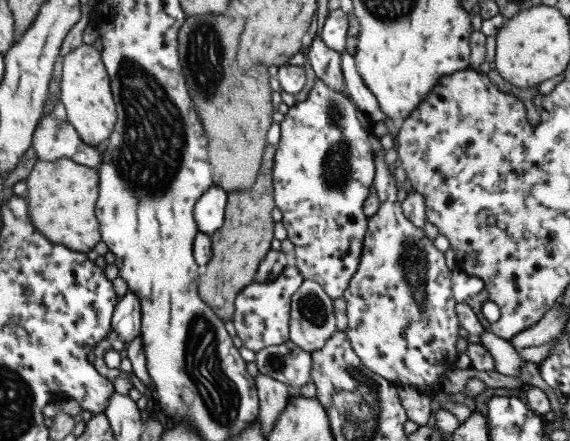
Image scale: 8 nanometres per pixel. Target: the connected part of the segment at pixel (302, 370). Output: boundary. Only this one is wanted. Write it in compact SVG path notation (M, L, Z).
M293 342L262 348L256 353L258 372L271 376L292 389L305 386L311 378L312 356Z

